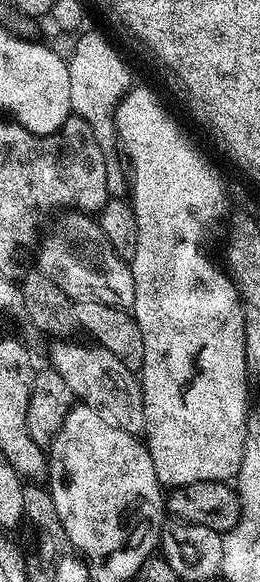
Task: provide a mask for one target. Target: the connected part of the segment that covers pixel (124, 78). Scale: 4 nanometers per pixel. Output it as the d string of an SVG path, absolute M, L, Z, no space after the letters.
M86 32L78 37L80 40L76 42L75 49L67 60L71 110L74 115L89 122L93 134L97 134L99 145L104 152L111 154L114 153L114 148L117 148L115 108L123 100L123 95L132 87L133 81L122 54L105 37L98 36L95 32Z

